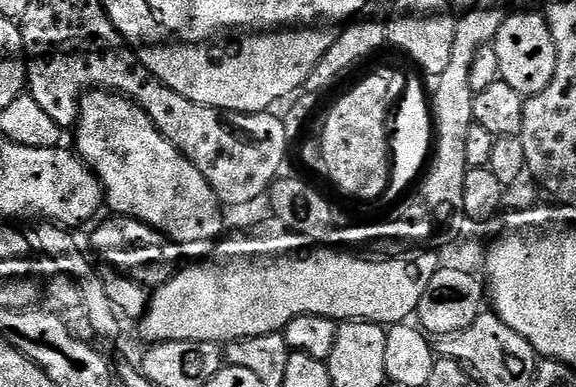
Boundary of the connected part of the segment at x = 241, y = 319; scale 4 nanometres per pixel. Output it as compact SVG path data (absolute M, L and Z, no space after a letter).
M285 228L277 229L266 230L263 234L223 237L209 258L197 264L186 264L190 266L183 265L168 281L157 287L151 293L146 314L137 323L146 344L184 340L225 344L252 336L268 336L285 331L286 326L296 320L296 316L324 316L339 324L376 322L379 326L389 328L415 317L420 299L424 292L428 292L432 276L436 276L440 269L437 256L426 254L434 252L418 252L410 256L415 258L390 256L385 260L369 262L366 258L357 258L354 255L357 253L342 248L329 250L326 244L319 245L322 246L319 250L302 250L308 246L307 239Z

